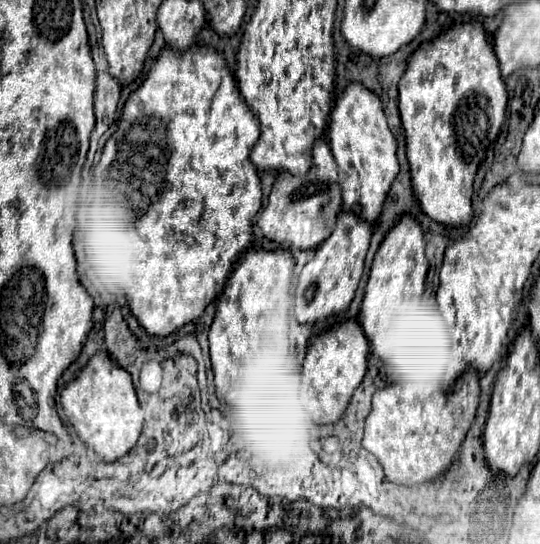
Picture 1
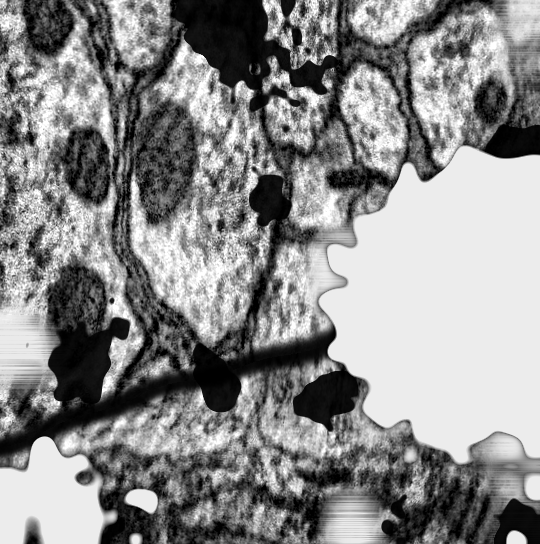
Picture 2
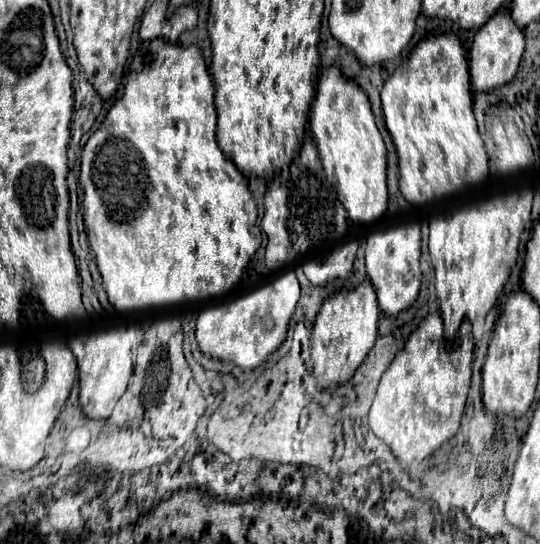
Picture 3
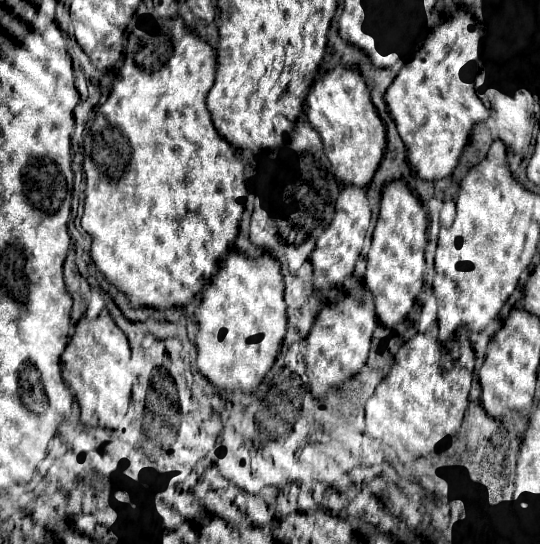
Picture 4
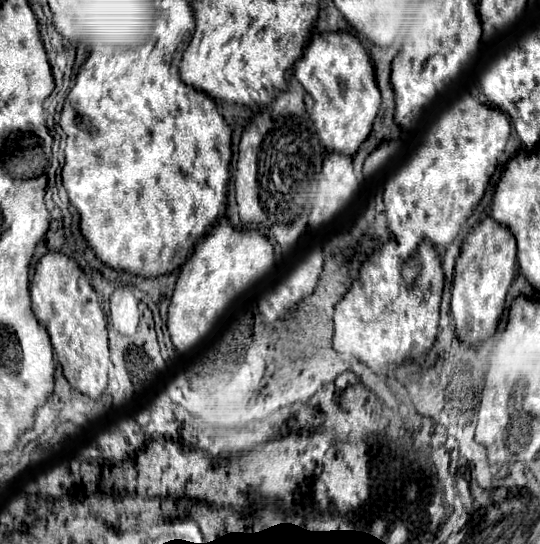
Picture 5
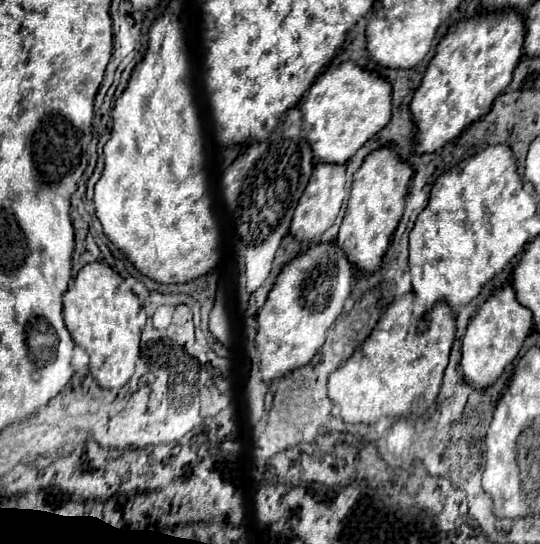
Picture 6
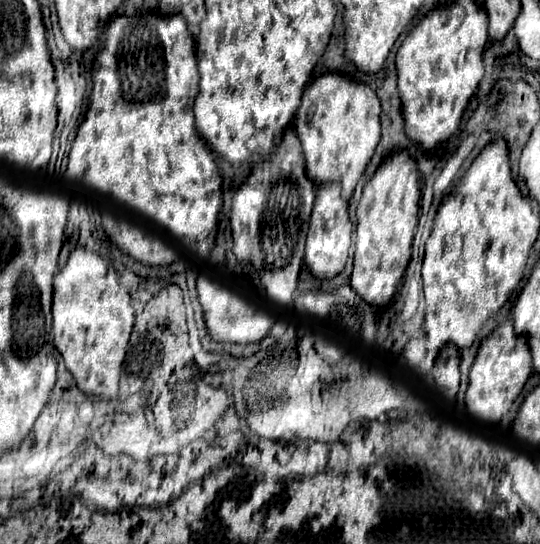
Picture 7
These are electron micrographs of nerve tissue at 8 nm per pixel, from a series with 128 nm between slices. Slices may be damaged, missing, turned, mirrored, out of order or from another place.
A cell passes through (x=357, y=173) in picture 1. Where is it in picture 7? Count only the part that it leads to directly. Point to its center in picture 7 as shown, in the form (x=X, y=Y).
(x=340, y=123)

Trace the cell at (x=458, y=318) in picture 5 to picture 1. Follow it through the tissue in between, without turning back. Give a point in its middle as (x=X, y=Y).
(x=516, y=424)

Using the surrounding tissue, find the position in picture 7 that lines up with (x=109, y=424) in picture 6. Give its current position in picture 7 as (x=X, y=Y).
(x=109, y=438)

